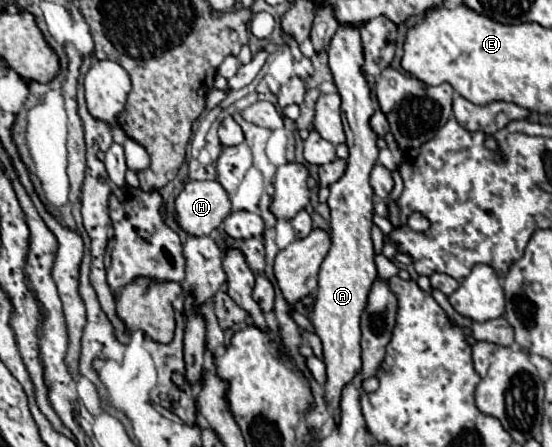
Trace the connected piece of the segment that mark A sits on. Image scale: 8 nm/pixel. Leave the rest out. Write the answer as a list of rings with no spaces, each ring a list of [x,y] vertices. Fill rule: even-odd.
[[[339,24],[337,32],[329,42],[327,56],[335,88],[341,96],[341,118],[347,136],[349,158],[345,174],[329,186],[331,194],[327,204],[331,208],[331,248],[319,270],[319,288],[315,296],[311,322],[315,326],[315,334],[323,342],[323,356],[325,356],[323,362],[327,366],[325,392],[333,406],[333,418],[339,420],[341,390],[361,370],[359,320],[367,304],[371,284],[375,282],[377,276],[377,268],[373,262],[375,250],[371,242],[375,194],[369,184],[369,174],[377,162],[379,148],[377,148],[377,134],[373,134],[373,128],[369,126],[369,118],[375,112],[375,106],[369,82],[363,74],[363,44],[359,36],[359,26]]]

